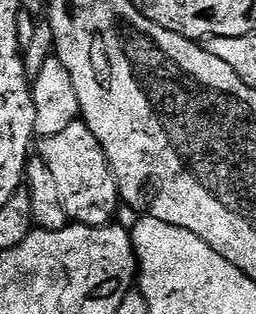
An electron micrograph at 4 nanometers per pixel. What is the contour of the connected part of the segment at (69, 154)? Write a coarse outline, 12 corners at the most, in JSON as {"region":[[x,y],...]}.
{"region":[[84,120],[40,142],[71,219],[109,213],[119,190]]}

